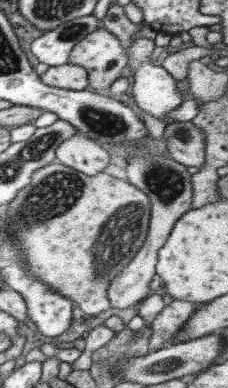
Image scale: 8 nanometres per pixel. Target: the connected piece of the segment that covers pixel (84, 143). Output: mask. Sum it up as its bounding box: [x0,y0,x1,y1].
[54,132,110,176]

